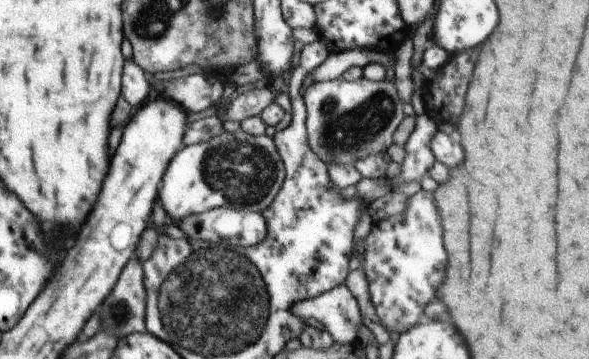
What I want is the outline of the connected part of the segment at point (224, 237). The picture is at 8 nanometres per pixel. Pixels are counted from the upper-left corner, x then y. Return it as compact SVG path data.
M216 207L207 210L205 213L188 215L188 217L173 223L182 230L186 238L220 243L229 248L257 245L266 238L268 231L266 219L261 213L249 211L245 208L236 210L232 207Z

